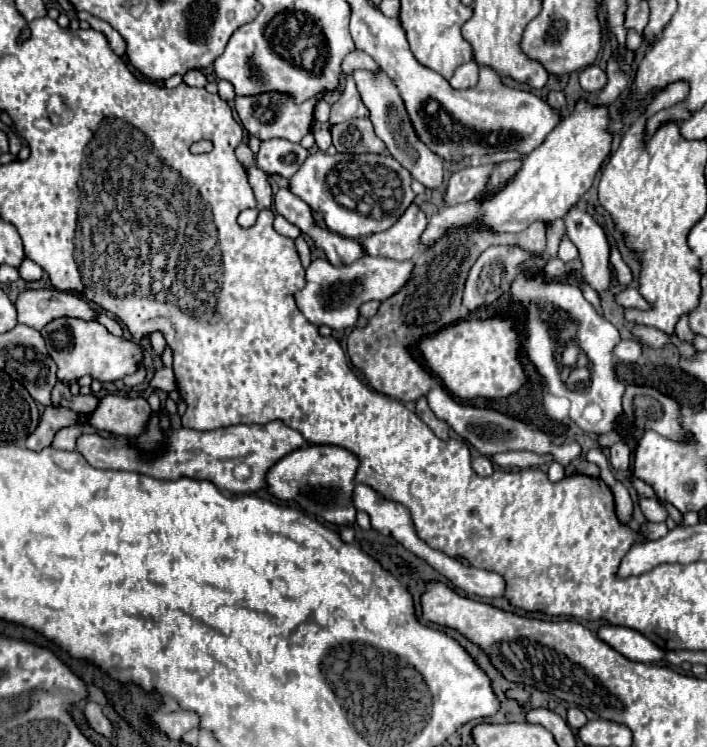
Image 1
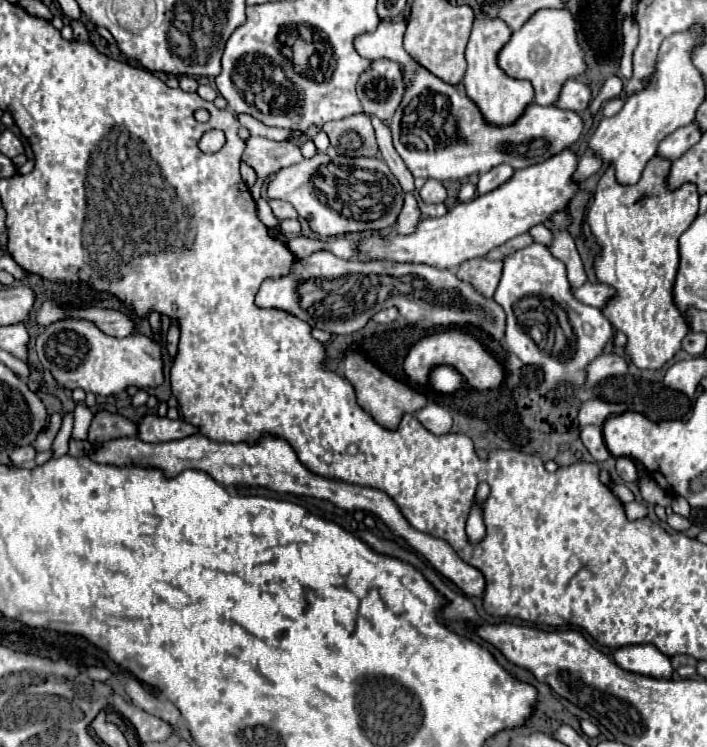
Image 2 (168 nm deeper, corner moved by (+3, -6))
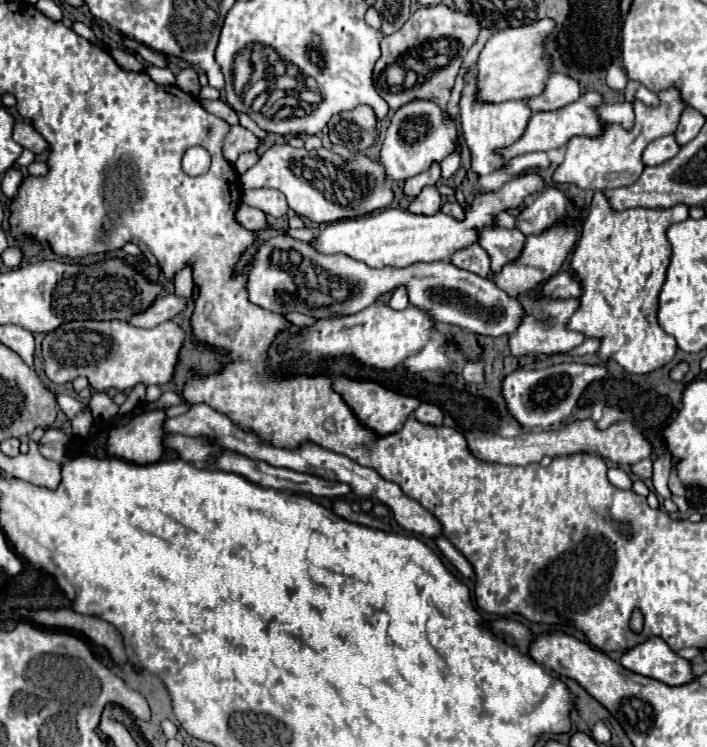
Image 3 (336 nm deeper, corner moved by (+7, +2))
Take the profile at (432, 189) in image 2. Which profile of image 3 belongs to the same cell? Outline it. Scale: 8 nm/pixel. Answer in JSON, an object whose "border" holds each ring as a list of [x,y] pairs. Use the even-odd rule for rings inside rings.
{"border":[[[428,187],[428,189],[422,189],[418,197],[412,199],[412,203],[408,205],[408,211],[416,215],[434,215],[440,211],[440,205],[442,201],[436,187]]]}

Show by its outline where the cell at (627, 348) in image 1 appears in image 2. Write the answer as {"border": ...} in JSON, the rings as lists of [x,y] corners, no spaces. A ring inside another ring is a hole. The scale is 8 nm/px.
{"border":[[[604,353],[600,355],[596,361],[592,361],[592,365],[588,365],[588,381],[586,387],[594,387],[598,381],[606,379],[606,377],[614,377],[614,375],[626,375],[628,373],[628,363],[624,357],[616,355],[616,353]]]}

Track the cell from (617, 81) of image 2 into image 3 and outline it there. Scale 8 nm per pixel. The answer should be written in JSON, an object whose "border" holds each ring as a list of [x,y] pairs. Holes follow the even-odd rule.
{"border":[[[630,103],[602,104],[596,107],[596,112],[603,121],[618,123],[630,131],[634,127],[634,109]]]}

